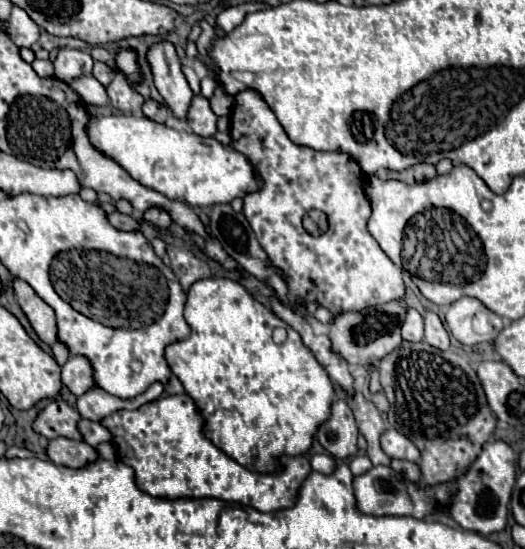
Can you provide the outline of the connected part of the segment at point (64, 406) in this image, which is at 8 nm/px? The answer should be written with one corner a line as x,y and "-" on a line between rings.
53,400
37,416
33,428
35,428
35,432
43,434
47,440
53,440
59,436
65,436
71,440
81,440
81,434
77,430
79,418
81,418
79,412
75,408
71,408
67,402

